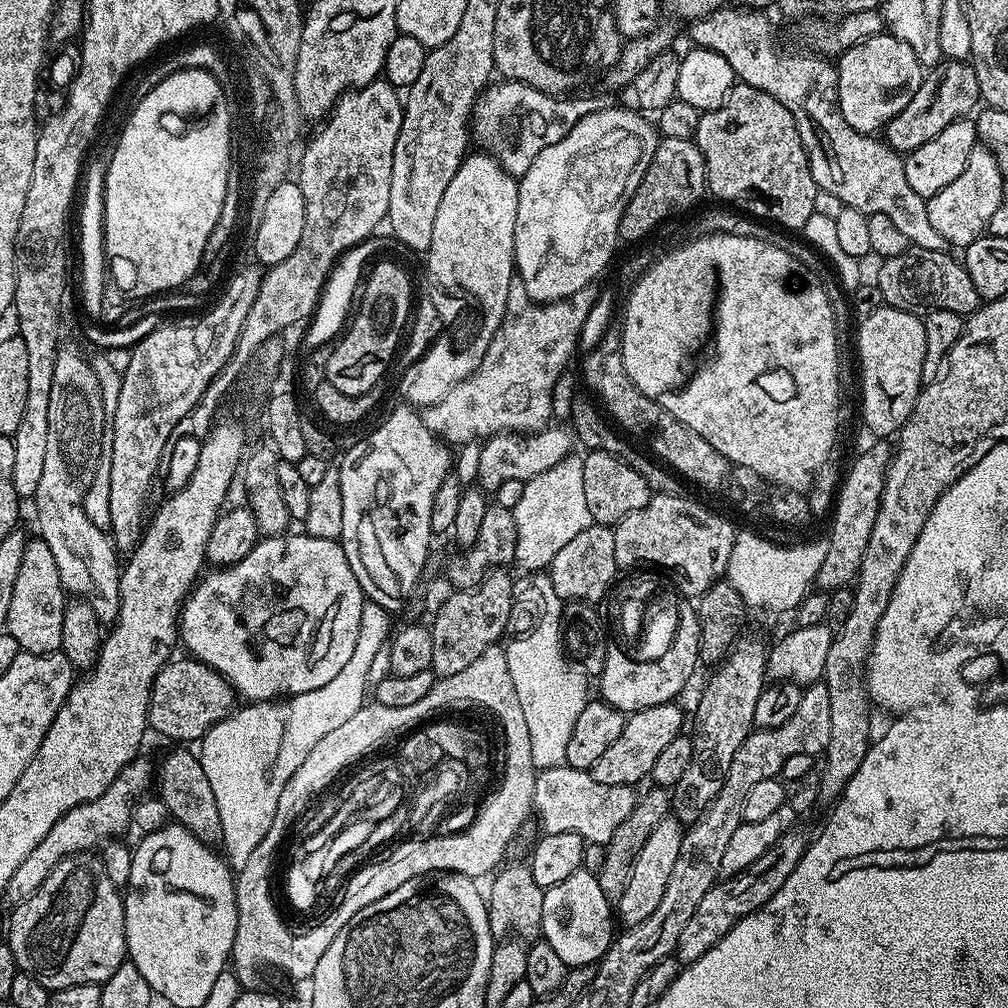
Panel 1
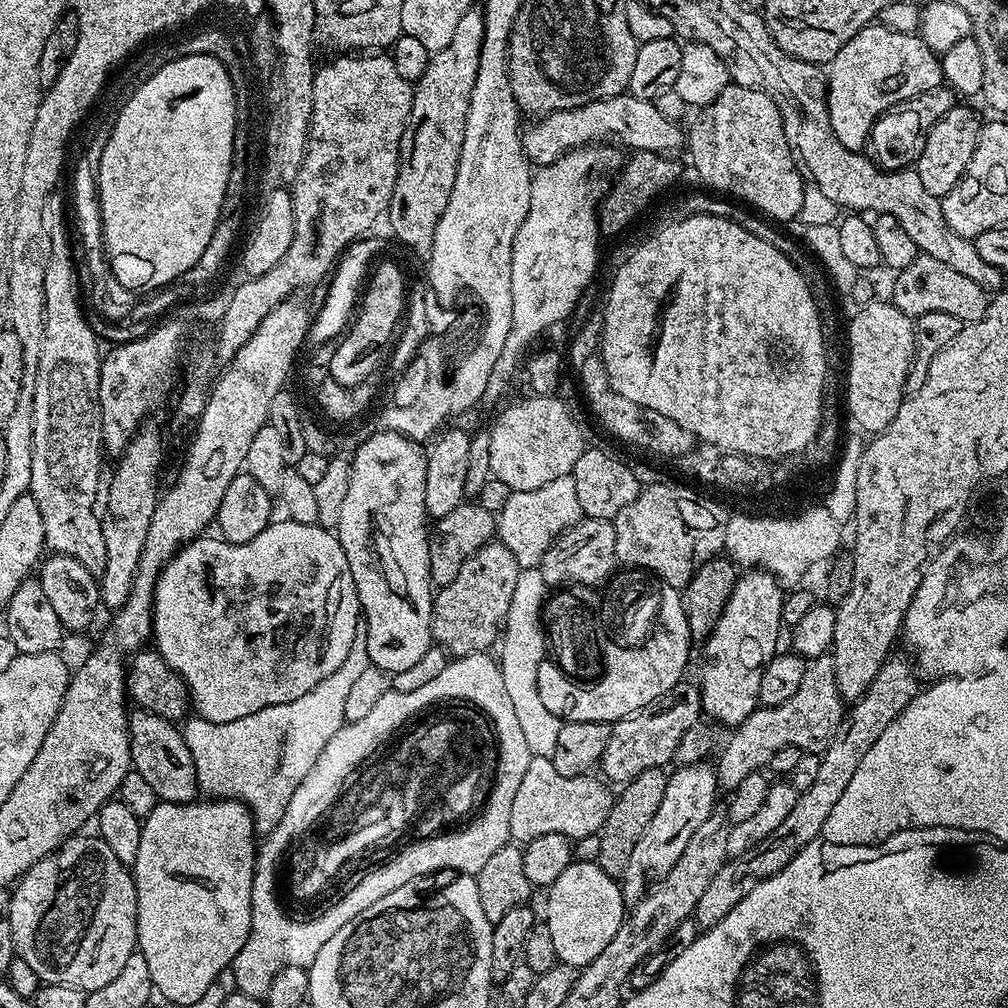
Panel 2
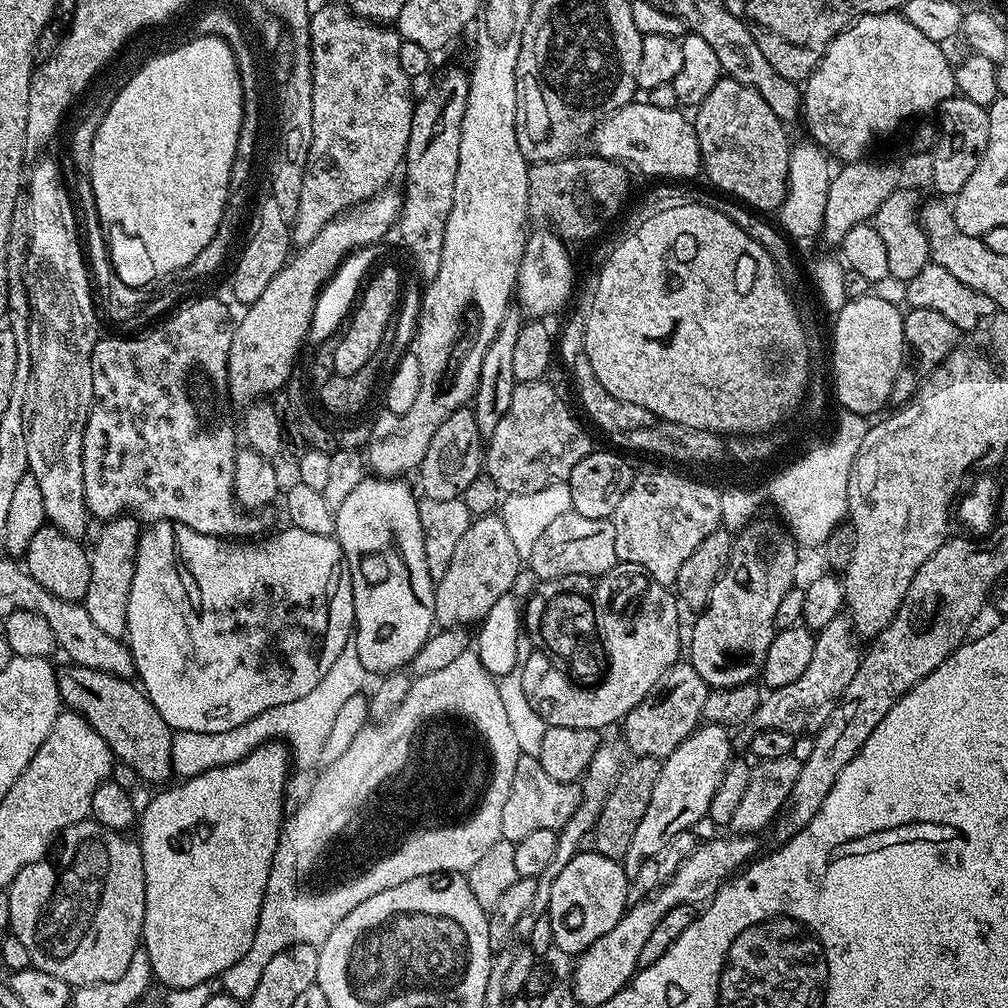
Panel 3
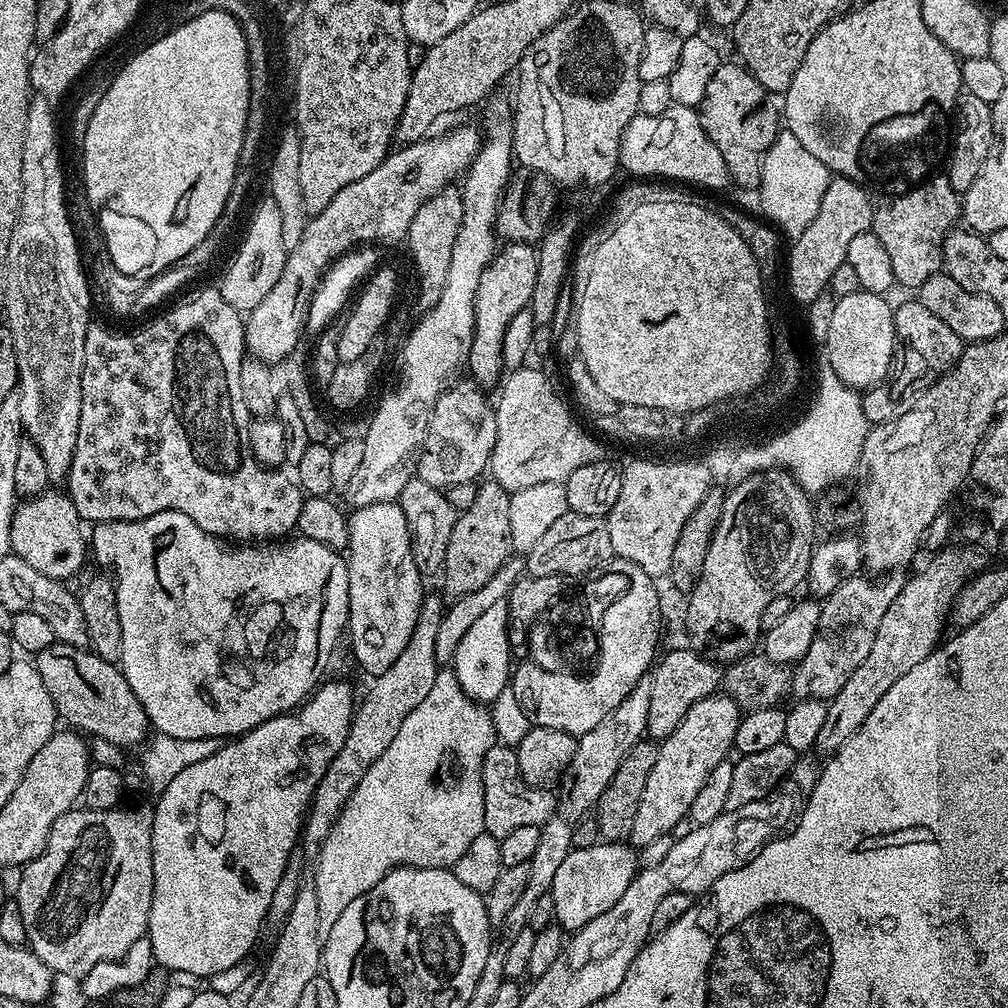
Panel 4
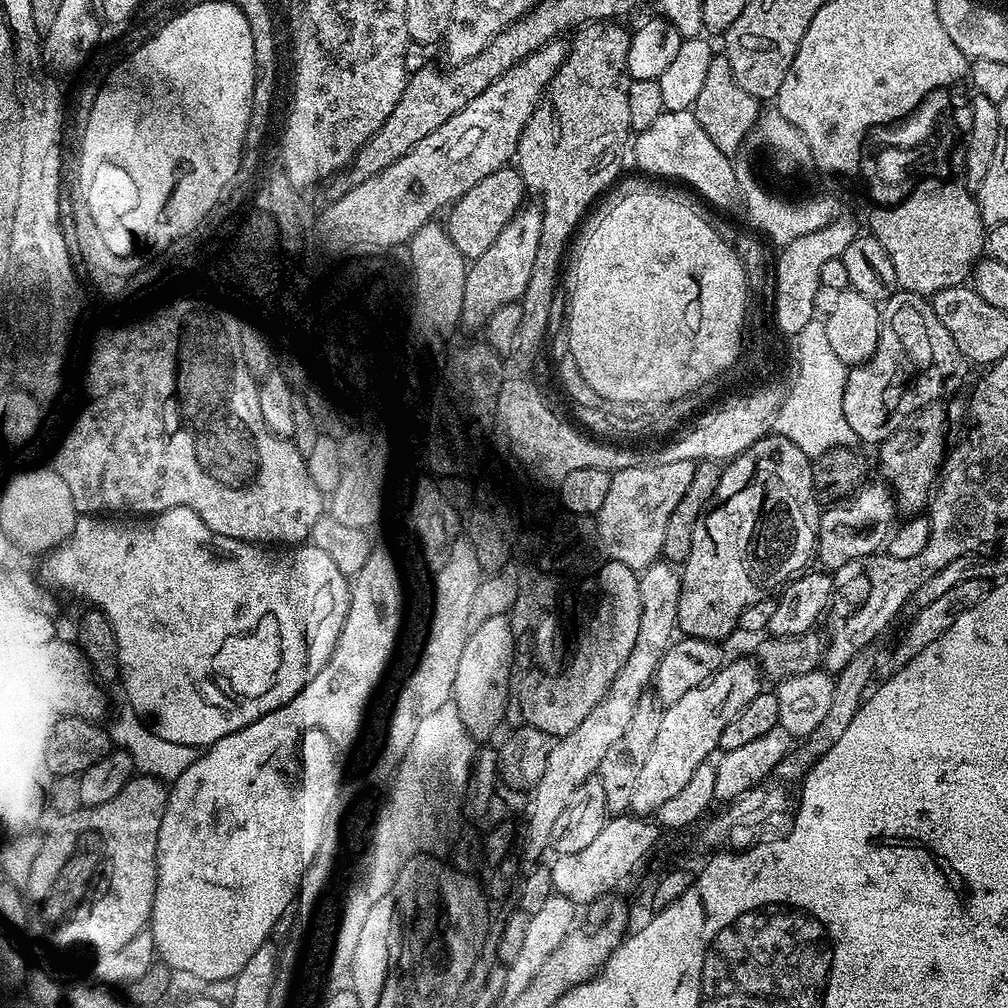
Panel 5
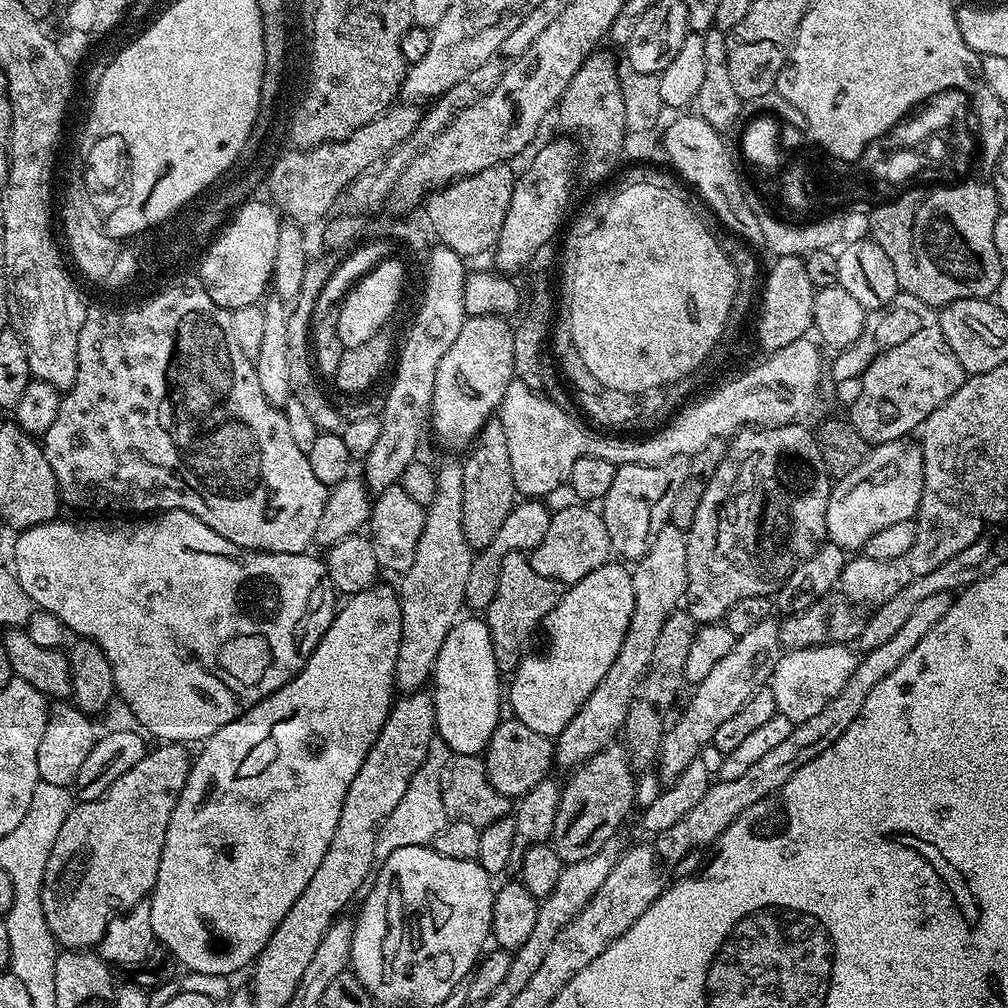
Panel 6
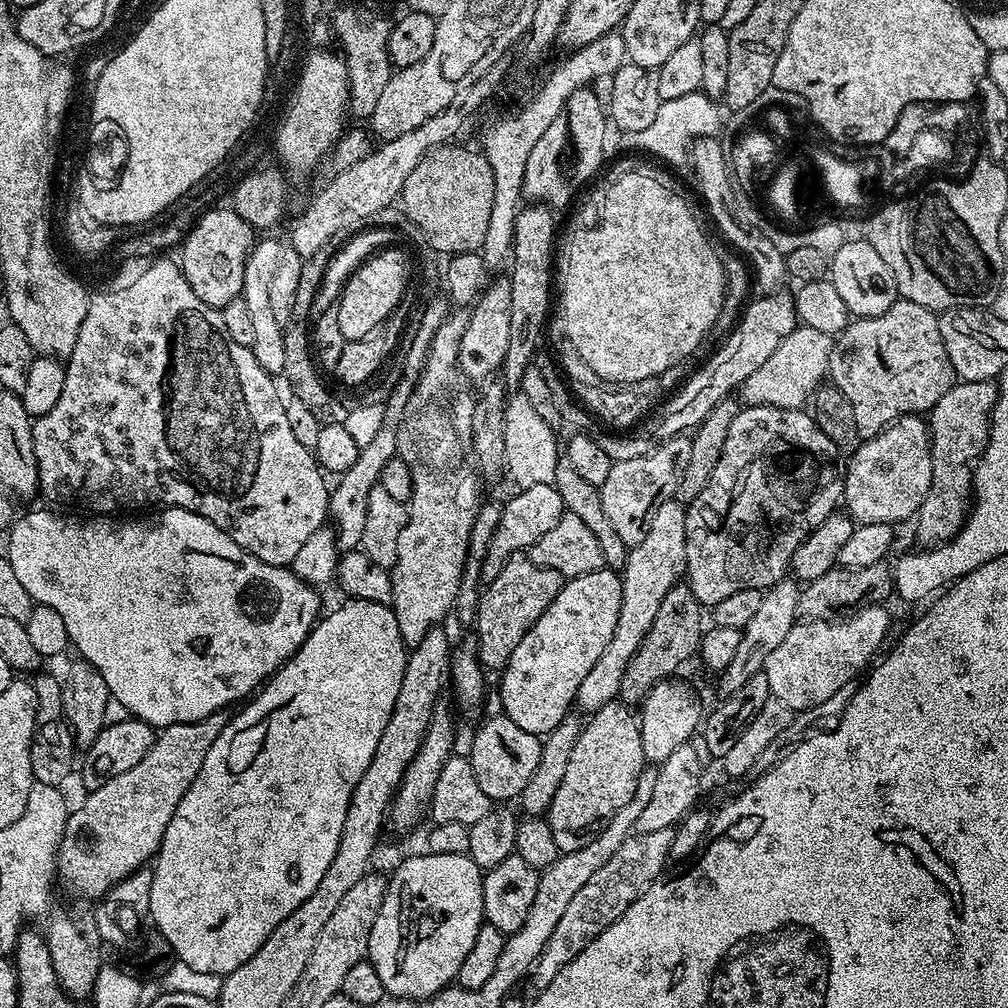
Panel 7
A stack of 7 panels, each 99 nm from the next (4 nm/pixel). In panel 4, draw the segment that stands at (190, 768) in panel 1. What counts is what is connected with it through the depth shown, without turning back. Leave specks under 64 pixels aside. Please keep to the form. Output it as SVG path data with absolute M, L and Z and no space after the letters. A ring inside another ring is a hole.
M51 644L46 650L35 653L34 663L38 674L42 674L42 682L49 692L56 707L57 717L64 720L69 729L92 738L106 738L106 742L114 742L114 746L125 750L139 749L149 739L150 725L146 710L142 710L142 702L138 702L138 694L130 690L130 682L126 682L119 667L106 662L88 648L75 648L69 644Z

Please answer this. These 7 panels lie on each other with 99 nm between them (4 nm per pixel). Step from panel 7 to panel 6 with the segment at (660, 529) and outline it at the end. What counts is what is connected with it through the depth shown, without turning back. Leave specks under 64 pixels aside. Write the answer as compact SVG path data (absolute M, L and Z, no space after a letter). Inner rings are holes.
M668 523L658 530L658 538L654 538L654 546L641 560L635 561L631 569L634 582L634 614L630 618L630 626L626 630L626 638L622 642L622 650L618 650L618 658L610 662L610 670L606 670L606 678L594 686L590 698L574 714L574 718L554 740L554 760L567 770L575 770L585 760L598 754L611 745L621 735L628 717L630 698L636 695L636 683L644 677L650 666L650 658L654 658L654 646L658 643L658 634L670 618L672 612L681 607L688 590L688 567L686 566L686 546L688 537L685 529Z

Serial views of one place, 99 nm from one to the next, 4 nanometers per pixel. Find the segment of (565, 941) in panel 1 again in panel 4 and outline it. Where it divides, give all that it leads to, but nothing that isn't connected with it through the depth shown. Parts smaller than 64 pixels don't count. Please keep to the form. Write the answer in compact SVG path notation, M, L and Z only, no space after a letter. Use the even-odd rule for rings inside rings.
M599 842L585 848L573 847L555 871L550 895L554 898L554 920L565 933L573 934L588 922L605 914L626 894L626 886L638 871L637 849L624 842Z

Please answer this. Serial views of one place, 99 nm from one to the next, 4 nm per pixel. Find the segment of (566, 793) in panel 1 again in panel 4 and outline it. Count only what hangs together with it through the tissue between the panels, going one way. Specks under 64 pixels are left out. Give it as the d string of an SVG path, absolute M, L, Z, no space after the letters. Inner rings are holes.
M499 742L493 744L484 759L484 831L500 841L506 834L518 830L518 826L544 825L556 812L557 797L551 796L550 793L548 788L535 788L533 784L527 784L521 778L515 747Z

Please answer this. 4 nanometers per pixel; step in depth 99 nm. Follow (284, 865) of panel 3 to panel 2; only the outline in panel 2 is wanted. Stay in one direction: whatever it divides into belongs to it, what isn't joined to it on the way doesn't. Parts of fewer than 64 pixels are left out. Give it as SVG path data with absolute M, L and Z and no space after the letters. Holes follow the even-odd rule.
M475 652L469 656L457 656L449 659L446 670L442 674L437 674L430 683L420 687L419 690L409 692L394 692L387 690L382 694L382 698L367 712L367 715L358 721L345 723L343 728L326 742L326 750L318 754L318 762L302 778L294 798L290 798L290 806L286 806L286 814L282 814L282 822L274 826L272 832L263 837L256 853L256 873L252 883L252 917L250 918L250 934L246 938L246 946L238 950L230 969L230 976L236 979L235 991L251 996L267 997L268 991L272 989L274 978L284 968L298 966L306 968L311 966L314 958L318 958L318 950L350 922L362 910L374 906L378 898L386 898L386 894L398 890L398 886L406 886L419 876L425 876L431 872L441 872L443 868L452 868L456 872L478 873L482 866L486 866L494 854L503 844L510 840L510 810L514 807L514 796L518 794L518 786L522 783L522 778L526 774L526 766L530 766L533 755L530 746L526 746L526 738L522 734L522 726L518 726L518 718L514 714L514 705L510 702L510 694L506 694L506 682L502 682L502 670L495 659L491 660L488 652ZM444 694L460 694L460 696L470 696L474 702L484 704L486 710L496 718L498 730L500 730L500 740L502 740L502 762L500 762L500 778L498 778L498 788L494 796L490 798L492 802L486 802L486 812L482 814L480 822L474 824L474 828L466 834L444 838L444 840L434 840L420 844L416 848L410 848L404 852L400 858L396 858L386 870L370 874L366 880L360 882L360 886L334 910L330 910L322 920L300 926L300 924L290 924L286 918L280 914L276 908L274 900L274 868L280 850L288 840L302 840L306 836L304 828L328 806L328 802L334 798L334 792L338 790L344 774L364 756L368 754L376 742L380 742L390 728L394 728L398 722L402 722L410 712L418 710L420 706L430 706L428 702L434 698L440 698Z

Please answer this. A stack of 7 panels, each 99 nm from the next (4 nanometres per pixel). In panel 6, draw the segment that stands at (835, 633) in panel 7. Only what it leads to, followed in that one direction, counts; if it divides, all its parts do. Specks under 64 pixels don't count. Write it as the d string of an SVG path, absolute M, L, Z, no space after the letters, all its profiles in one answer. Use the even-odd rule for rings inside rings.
M819 644L813 648L793 648L785 651L774 666L770 687L776 711L790 718L792 725L805 724L825 708L826 702L838 698L838 690L846 686L856 669L857 653L846 644Z

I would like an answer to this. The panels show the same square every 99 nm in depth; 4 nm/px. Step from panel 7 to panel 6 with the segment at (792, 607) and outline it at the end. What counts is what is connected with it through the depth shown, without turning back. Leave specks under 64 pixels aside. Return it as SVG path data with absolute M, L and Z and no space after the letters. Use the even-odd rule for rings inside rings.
M769 618L758 622L754 630L736 637L734 650L725 654L717 664L693 688L692 701L684 708L684 713L676 720L676 725L664 733L658 757L658 775L661 781L671 782L679 778L689 762L697 759L705 747L711 745L714 730L726 722L742 707L746 698L753 696L759 688L765 687L772 679L772 671L780 661L782 649L779 638L780 625ZM660 766L660 768L659 768Z

